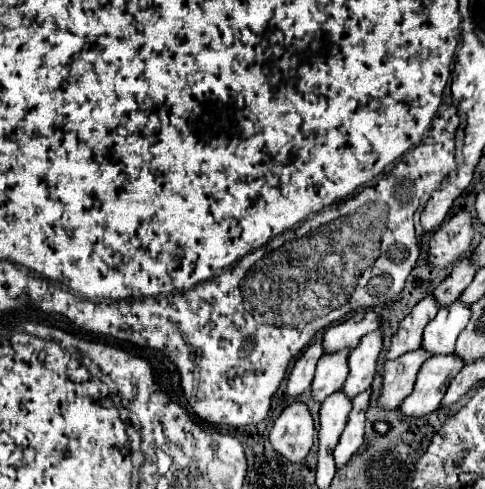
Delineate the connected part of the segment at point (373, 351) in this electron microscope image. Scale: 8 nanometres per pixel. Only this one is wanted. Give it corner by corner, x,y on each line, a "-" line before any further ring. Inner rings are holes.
376,330
368,336
364,336
364,340
360,342
360,348
356,348
356,352
350,352
350,358
348,358
350,374
342,386
342,392
348,398
354,398
360,392
370,388
370,384
374,380
376,360
378,360
380,350
382,350
382,334

